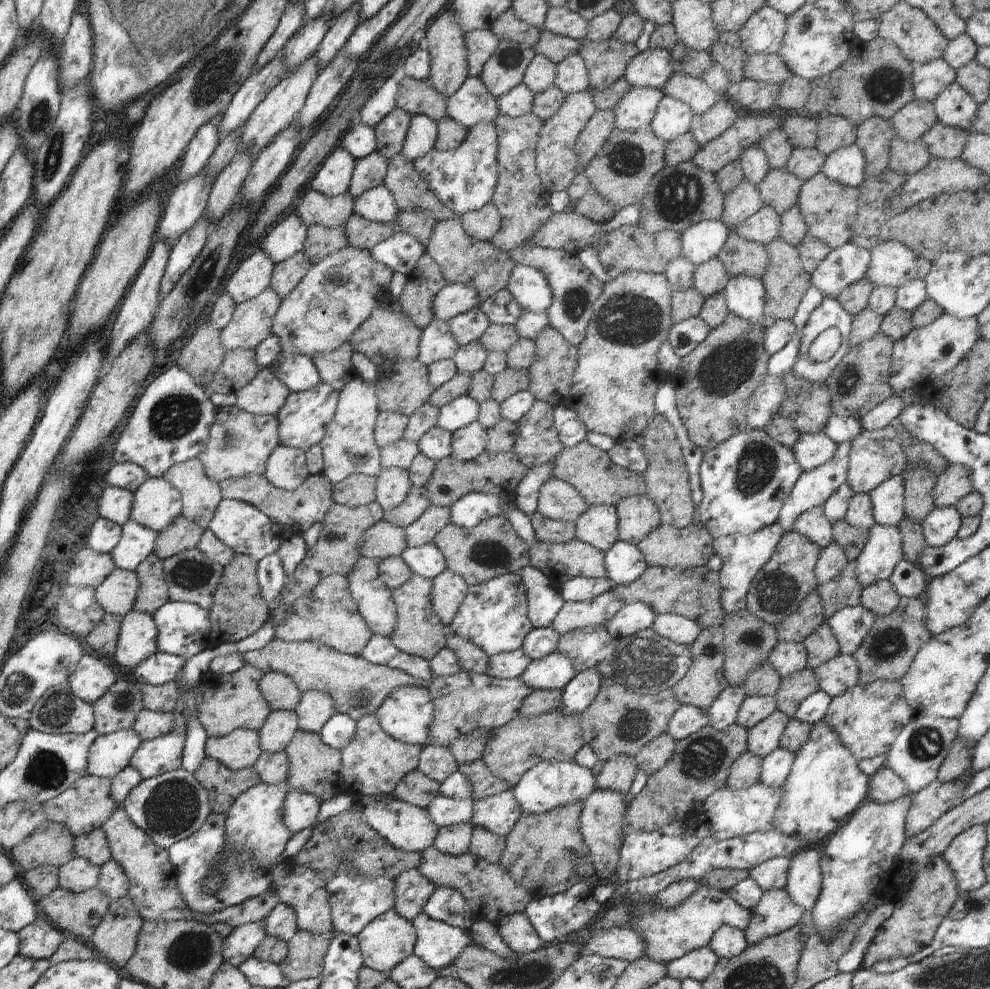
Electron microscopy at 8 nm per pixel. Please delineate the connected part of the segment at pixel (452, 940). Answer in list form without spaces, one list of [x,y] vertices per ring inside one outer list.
[[[423,912],[410,922],[416,930],[413,954],[435,971],[448,966],[472,944],[470,932],[434,920]]]

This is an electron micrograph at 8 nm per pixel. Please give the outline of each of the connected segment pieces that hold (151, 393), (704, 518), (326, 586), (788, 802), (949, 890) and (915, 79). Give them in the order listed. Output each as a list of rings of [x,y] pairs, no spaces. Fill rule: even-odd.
[[[178,365],[157,376],[140,396],[118,438],[114,462],[137,464],[150,477],[163,477],[172,465],[196,458],[204,450],[216,408],[205,390]]]
[[[748,428],[746,431],[742,431],[736,433],[735,435],[729,436],[724,442],[721,442],[716,448],[707,450],[704,453],[702,462],[699,466],[699,475],[700,475],[700,486],[703,492],[703,499],[701,503],[698,505],[696,510],[696,520],[700,521],[704,528],[708,529],[708,532],[715,539],[716,537],[723,537],[726,535],[735,535],[735,534],[743,534],[749,535],[753,532],[759,531],[760,529],[766,528],[771,524],[777,522],[781,508],[784,506],[786,500],[790,496],[792,488],[796,484],[798,478],[802,474],[803,470],[798,461],[794,458],[794,454],[792,451],[783,444],[777,443],[771,436],[768,436],[767,432],[764,432],[762,429],[750,429]]]
[[[340,573],[324,577],[310,593],[304,593],[288,607],[283,623],[275,630],[275,636],[283,641],[320,641],[335,651],[361,656],[362,650],[373,632],[360,616],[348,588],[348,579]]]
[[[824,720],[811,725],[808,740],[795,752],[792,770],[785,780],[780,806],[773,820],[774,829],[788,837],[800,837],[807,844],[818,843],[824,836],[830,836],[847,818],[868,799],[870,777],[857,768],[855,756],[841,743],[836,731]]]
[[[941,856],[931,859],[923,870],[917,872],[909,891],[892,905],[892,916],[876,931],[861,967],[870,968],[880,961],[913,955],[932,944],[936,929],[950,912],[959,892],[952,869],[944,859]]]
[[[942,58],[915,64],[911,72],[911,87],[916,100],[933,101],[938,93],[955,81],[956,71]]]

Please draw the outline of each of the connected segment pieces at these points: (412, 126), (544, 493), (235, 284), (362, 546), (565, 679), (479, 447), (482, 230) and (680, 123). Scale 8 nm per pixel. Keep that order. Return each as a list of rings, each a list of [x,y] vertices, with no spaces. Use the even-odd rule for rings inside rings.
[[[411,115],[401,153],[409,161],[414,162],[434,149],[436,136],[438,136],[436,121],[426,115]]]
[[[554,476],[542,482],[538,496],[537,511],[542,516],[557,521],[574,523],[589,507],[571,484]]]
[[[258,248],[255,254],[252,254],[249,258],[246,258],[238,269],[226,282],[226,292],[232,297],[234,302],[241,303],[255,296],[258,296],[263,290],[266,290],[271,283],[271,276],[274,270],[275,264],[268,258],[267,253]]]
[[[382,520],[364,531],[357,551],[362,557],[383,560],[386,557],[398,557],[406,548],[408,546],[403,527]]]
[[[557,650],[544,658],[530,661],[521,679],[532,690],[553,691],[563,689],[576,673],[572,661]]]
[[[476,421],[453,432],[450,454],[456,460],[468,462],[486,451],[486,445],[487,430]]]
[[[492,202],[478,210],[464,213],[461,220],[464,232],[481,241],[491,240],[501,225],[500,213]]]
[[[664,95],[658,103],[650,128],[665,141],[676,140],[691,130],[693,110],[682,101]]]

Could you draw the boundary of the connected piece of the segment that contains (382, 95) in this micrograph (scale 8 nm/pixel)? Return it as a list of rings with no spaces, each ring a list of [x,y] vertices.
[[[393,77],[386,78],[383,85],[374,91],[360,109],[361,122],[370,128],[375,126],[394,108],[398,96],[399,82]]]

